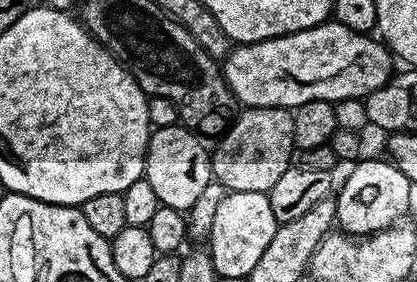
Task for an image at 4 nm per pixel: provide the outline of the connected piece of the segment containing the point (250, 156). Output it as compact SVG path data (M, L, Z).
M246 107L243 113L233 118L230 128L217 138L218 146L210 153L210 172L213 180L218 181L226 190L232 193L240 191L256 191L269 194L272 187L276 187L280 175L292 168L293 159L296 157L294 144L294 114L289 109L260 109Z

